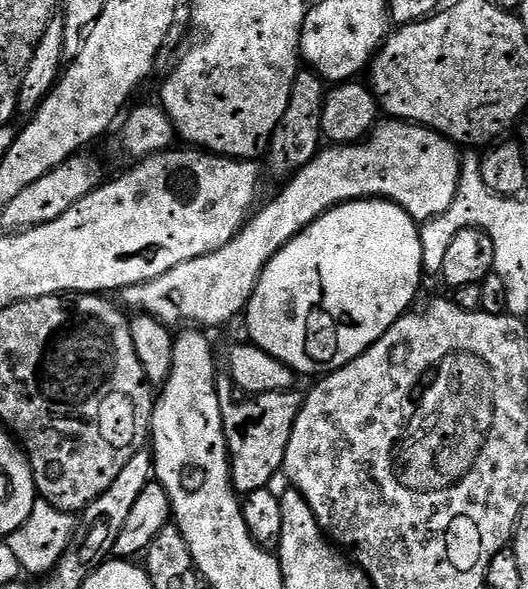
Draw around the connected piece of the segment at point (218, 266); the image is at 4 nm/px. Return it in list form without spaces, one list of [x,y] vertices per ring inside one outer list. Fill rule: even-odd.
[[[383,119],[369,135],[357,143],[335,144],[319,150],[312,162],[308,162],[308,166],[297,169],[283,183],[287,184],[283,186],[282,193],[266,205],[263,203],[242,225],[241,232],[223,248],[184,262],[146,284],[121,289],[121,303],[127,309],[143,310],[167,326],[188,326],[191,325],[188,324],[190,322],[198,322],[200,324],[197,325],[206,330],[218,328],[221,324],[228,323],[233,316],[241,317],[245,313],[264,266],[268,266],[270,259],[280,249],[288,246],[288,242],[292,242],[296,234],[316,222],[316,218],[323,216],[329,208],[346,204],[349,200],[391,200],[393,204],[404,209],[415,222],[425,222],[444,214],[456,196],[462,157],[459,145],[447,136],[441,136],[436,130],[426,128],[423,124],[411,124],[408,120]]]

